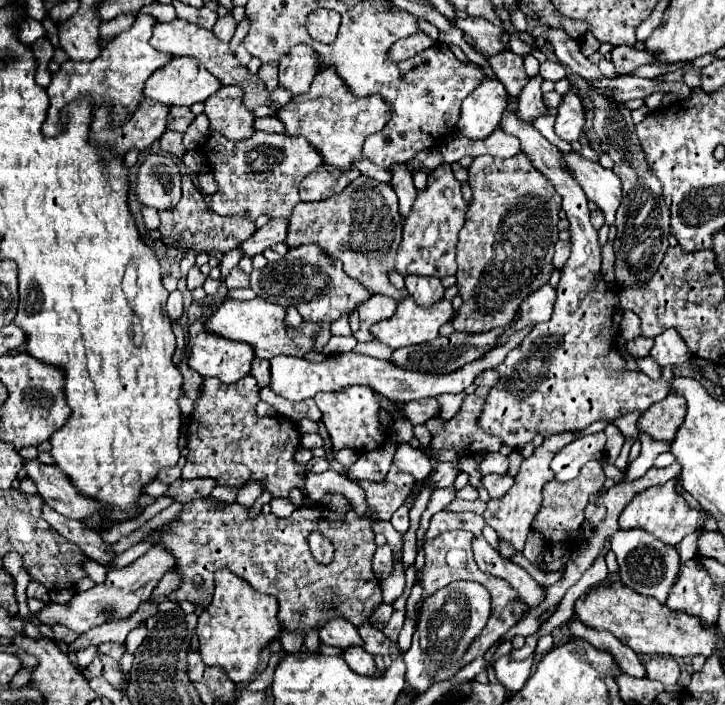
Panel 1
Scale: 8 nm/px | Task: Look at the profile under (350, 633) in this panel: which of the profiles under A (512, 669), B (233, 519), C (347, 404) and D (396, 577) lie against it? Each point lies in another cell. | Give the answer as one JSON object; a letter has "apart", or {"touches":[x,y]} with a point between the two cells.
{"A":"apart","B":{"touches":[343,618]},"C":"apart","D":"apart"}

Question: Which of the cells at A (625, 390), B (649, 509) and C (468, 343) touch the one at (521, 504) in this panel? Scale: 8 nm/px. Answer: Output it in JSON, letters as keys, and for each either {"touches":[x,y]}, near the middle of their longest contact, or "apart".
{"A":{"touches":[560,431]},"B":"apart","C":"apart"}

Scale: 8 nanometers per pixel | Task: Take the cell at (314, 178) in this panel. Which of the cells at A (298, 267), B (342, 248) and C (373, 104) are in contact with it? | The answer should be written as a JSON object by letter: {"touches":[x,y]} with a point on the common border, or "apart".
{"A":"apart","B":{"touches":[333,195]},"C":{"touches":[337,167]}}

